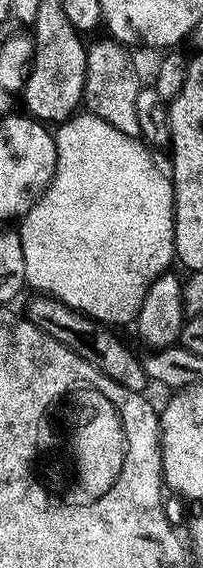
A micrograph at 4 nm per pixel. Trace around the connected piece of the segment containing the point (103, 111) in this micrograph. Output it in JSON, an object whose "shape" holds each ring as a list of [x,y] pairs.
{"shape":[[[105,37],[86,46],[84,106],[89,113],[112,124],[120,132],[137,135],[136,96],[144,87],[136,76],[131,51],[113,37]]]}

